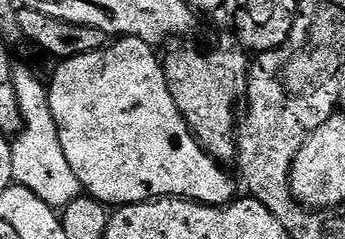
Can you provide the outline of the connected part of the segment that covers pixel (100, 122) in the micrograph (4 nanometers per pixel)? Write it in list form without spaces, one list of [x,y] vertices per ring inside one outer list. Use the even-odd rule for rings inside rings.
[[[122,37],[114,40],[106,49],[100,49],[94,53],[79,55],[78,57],[66,57],[58,64],[61,66],[54,71],[53,81],[48,82],[49,102],[59,131],[59,139],[63,143],[63,153],[67,155],[67,163],[71,163],[71,171],[75,171],[82,190],[106,207],[138,205],[144,201],[155,201],[167,197],[180,197],[190,201],[198,201],[200,205],[228,205],[235,197],[233,181],[221,170],[224,169],[222,162],[215,160],[197,141],[192,130],[189,129],[189,125],[183,119],[179,107],[175,107],[175,99],[171,99],[171,91],[167,87],[165,66],[159,53],[157,57],[157,53],[158,50],[152,45],[143,43],[143,39]]]

